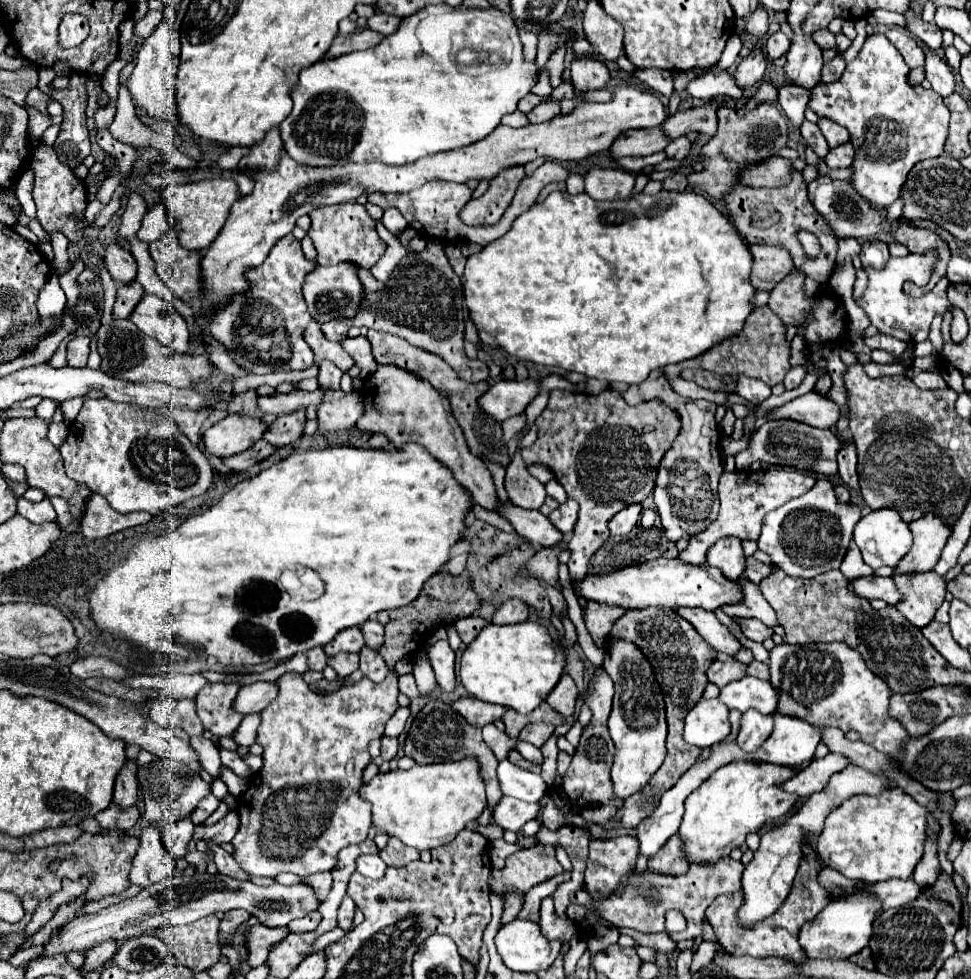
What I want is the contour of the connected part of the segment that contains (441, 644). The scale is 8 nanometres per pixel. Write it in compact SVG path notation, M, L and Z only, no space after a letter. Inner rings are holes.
M441 639L427 647L427 657L437 675L437 683L443 691L453 691L455 687L455 651L449 647L447 639Z

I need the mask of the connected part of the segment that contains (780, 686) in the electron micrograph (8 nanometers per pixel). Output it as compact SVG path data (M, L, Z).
M811 643L811 645L775 645L769 659L771 685L779 691L779 713L795 715L811 725L831 725L845 733L857 731L863 743L869 743L885 755L897 757L899 745L907 731L887 713L891 689L883 679L867 669L861 655L845 643Z

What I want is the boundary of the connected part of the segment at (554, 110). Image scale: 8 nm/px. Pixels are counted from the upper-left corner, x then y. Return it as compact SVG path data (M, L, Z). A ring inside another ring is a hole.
M544 102L531 110L527 117L530 124L539 124L548 121L559 114L558 102Z

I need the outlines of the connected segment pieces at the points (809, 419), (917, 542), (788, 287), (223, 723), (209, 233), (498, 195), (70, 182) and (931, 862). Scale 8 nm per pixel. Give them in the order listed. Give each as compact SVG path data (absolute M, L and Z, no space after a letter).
M807 393L785 403L783 407L771 409L765 417L767 419L793 419L799 423L807 423L811 427L829 429L841 417L841 409L837 403L829 401L827 397L819 393Z
M923 515L921 519L911 523L911 533L913 533L913 547L911 551L899 561L895 567L897 573L921 573L921 571L931 571L939 557L941 551L951 537L953 527L945 521L939 519L939 515Z
M803 273L787 275L769 297L769 307L783 319L785 325L803 323L807 311L811 309L811 299L807 299L803 291L803 279Z
M209 683L195 697L203 727L217 737L229 737L243 719L243 715L231 711L237 691L237 683Z
M229 175L167 187L163 191L163 195L165 195L169 217L177 223L175 229L179 235L179 243L191 251L193 249L207 249L213 243L213 239L217 239L219 231L223 229L223 223L227 221L227 213L229 213L231 205L241 199L239 185Z
M507 167L507 171L501 171L495 179L491 179L487 193L475 199L475 225L493 225L501 219L523 175L523 167Z
M39 145L31 157L31 171L35 173L33 181L33 201L37 205L37 219L41 221L47 233L63 233L69 243L83 241L85 229L85 209L87 209L87 187L85 181L77 179L73 169L65 163L59 163L53 147Z
M927 841L925 843L925 855L919 861L919 865L915 867L913 873L913 881L919 883L919 887L929 887L933 885L933 881L939 877L941 867L939 867L939 859L937 859L937 843L935 841Z

